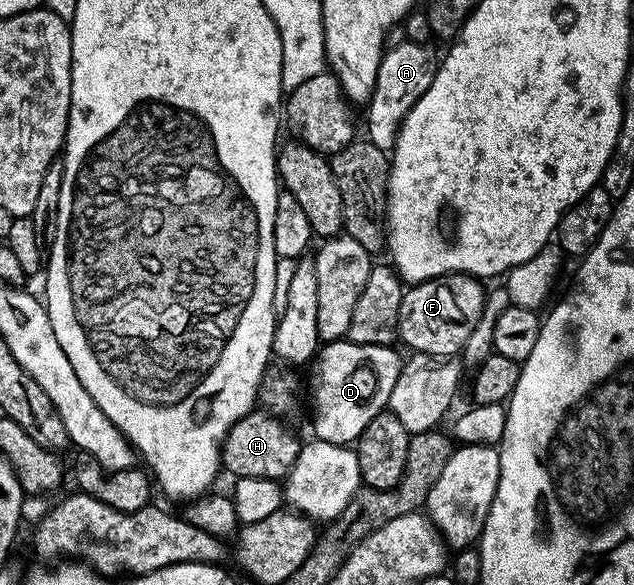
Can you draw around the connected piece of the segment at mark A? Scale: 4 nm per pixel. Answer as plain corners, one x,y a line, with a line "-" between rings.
406,42
396,47
387,47
383,53
383,60
377,69
377,81
371,98
365,104
367,110
367,135
366,138
377,149
390,152
395,146
395,138
399,126
405,121
409,109
429,89
435,76
437,55
430,51
426,43

